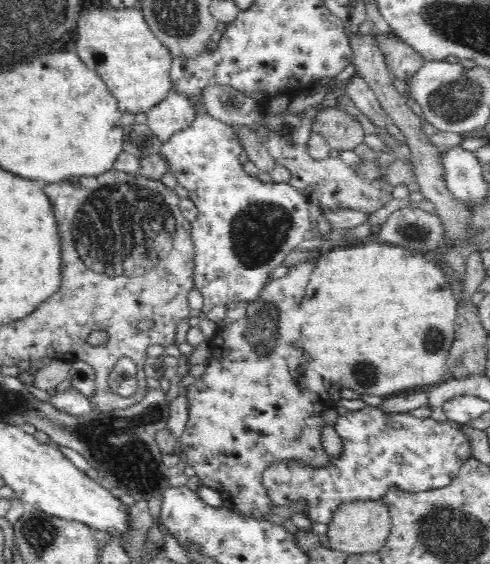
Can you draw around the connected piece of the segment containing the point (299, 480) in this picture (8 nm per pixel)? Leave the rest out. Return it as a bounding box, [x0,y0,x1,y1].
[263,406,472,525]

